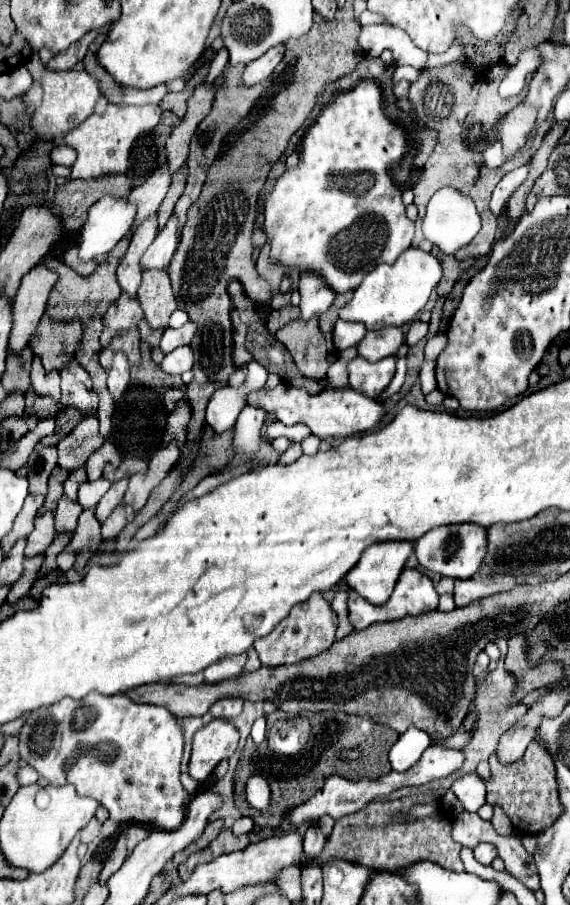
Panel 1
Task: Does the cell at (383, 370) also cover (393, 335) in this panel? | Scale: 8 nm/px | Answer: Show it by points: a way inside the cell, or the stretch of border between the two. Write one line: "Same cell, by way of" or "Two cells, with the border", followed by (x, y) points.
Two cells, with the border (357, 356), (363, 357), (364, 359), (366, 359), (366, 361), (372, 363), (377, 363), (378, 361), (384, 360), (386, 357), (389, 356), (395, 356)

